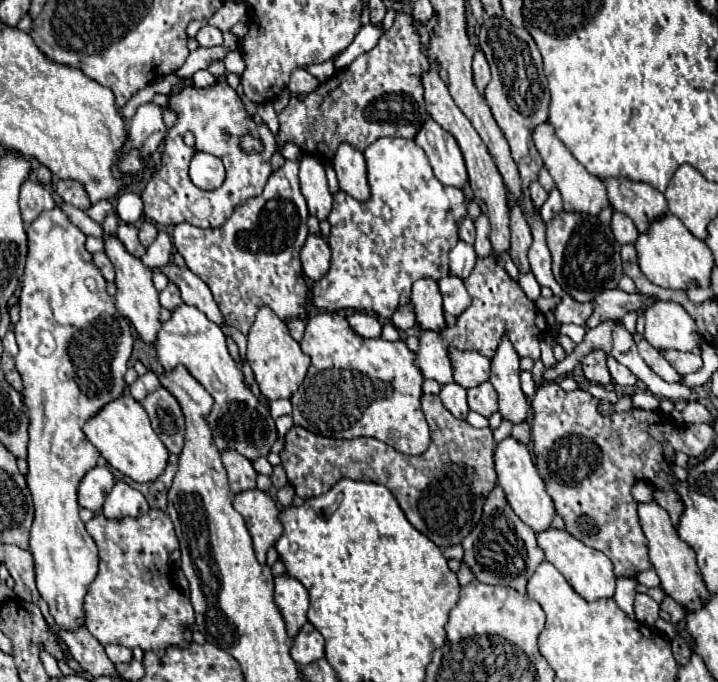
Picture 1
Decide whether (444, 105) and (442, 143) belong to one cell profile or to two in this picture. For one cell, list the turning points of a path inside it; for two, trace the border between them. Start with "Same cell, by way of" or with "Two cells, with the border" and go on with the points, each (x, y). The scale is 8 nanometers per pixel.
Two cells, with the border (430, 118), (436, 121), (445, 131), (448, 131), (448, 134), (455, 137), (461, 153), (463, 153), (468, 181)

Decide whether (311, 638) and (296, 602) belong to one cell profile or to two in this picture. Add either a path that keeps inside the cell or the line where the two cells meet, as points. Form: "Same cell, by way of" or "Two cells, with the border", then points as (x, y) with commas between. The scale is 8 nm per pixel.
Two cells, with the border (293, 638), (297, 636), (297, 633), (299, 633), (301, 627), (303, 627), (303, 625), (307, 623), (308, 620)

